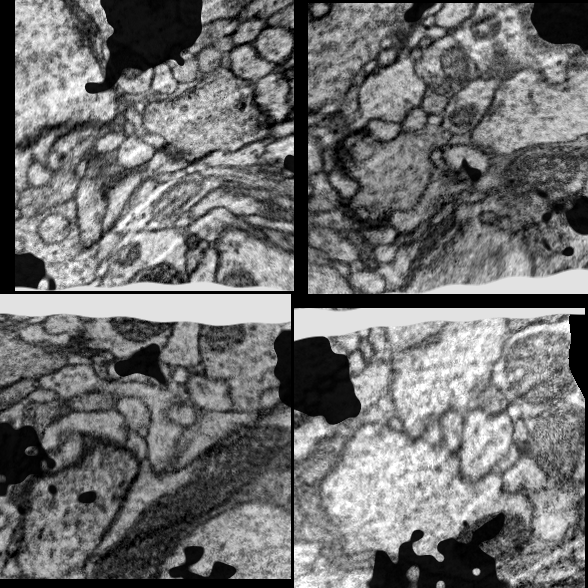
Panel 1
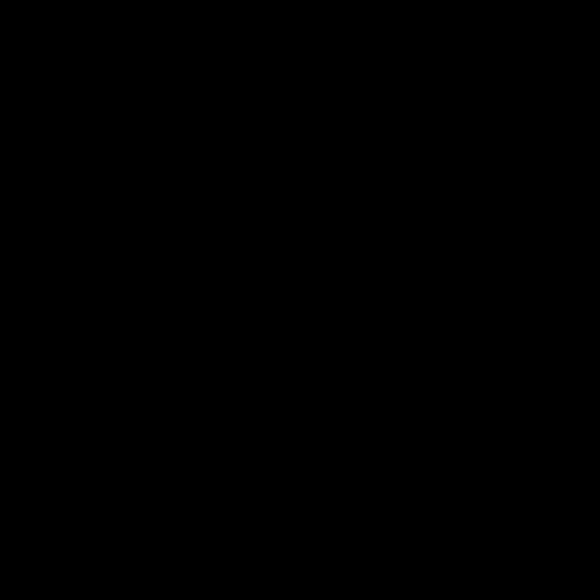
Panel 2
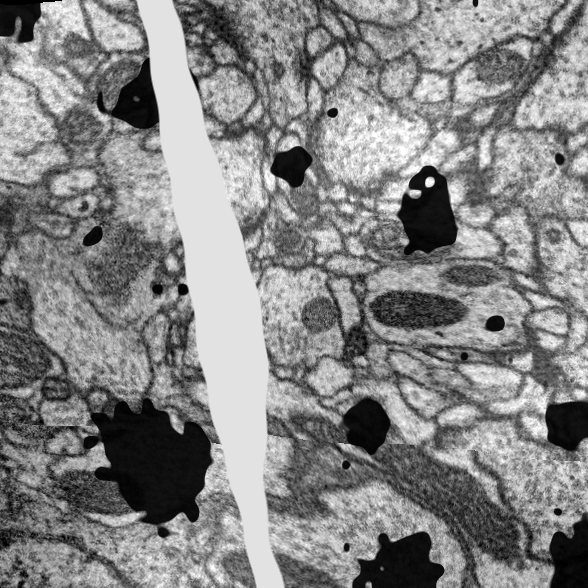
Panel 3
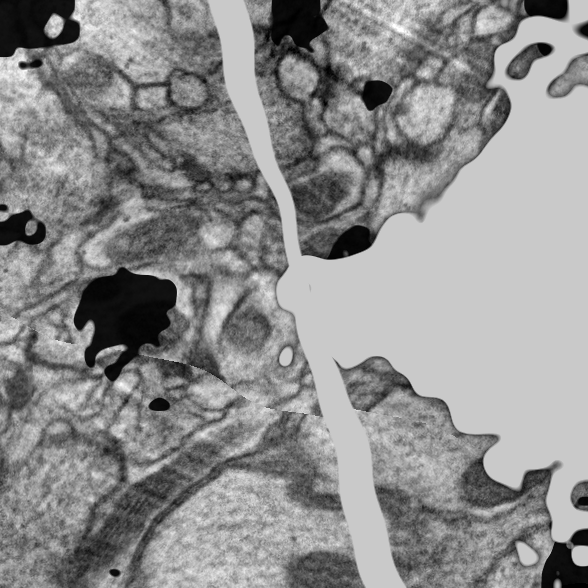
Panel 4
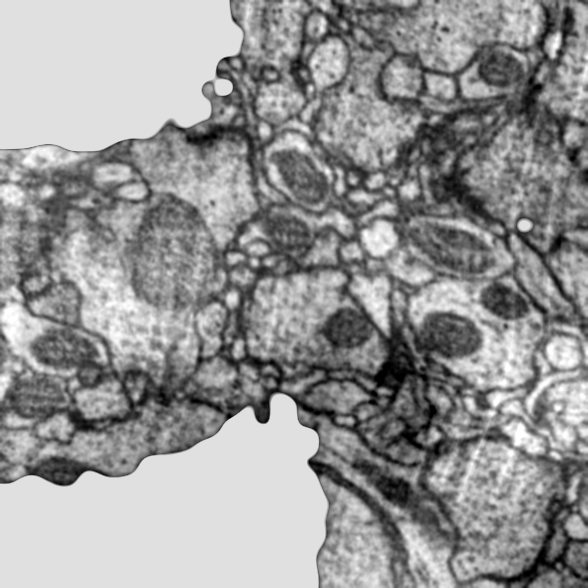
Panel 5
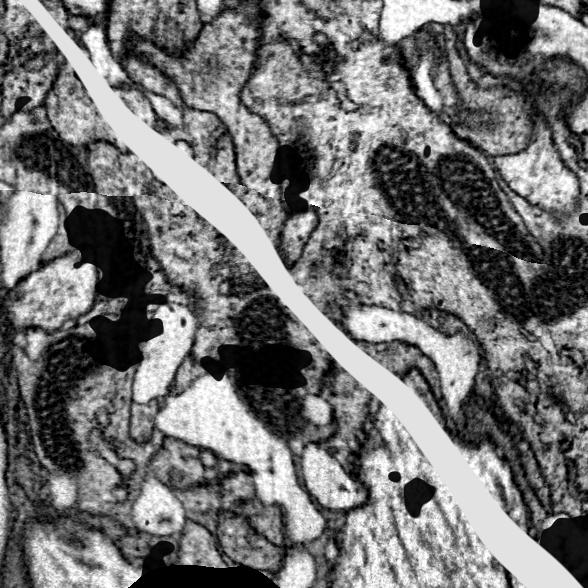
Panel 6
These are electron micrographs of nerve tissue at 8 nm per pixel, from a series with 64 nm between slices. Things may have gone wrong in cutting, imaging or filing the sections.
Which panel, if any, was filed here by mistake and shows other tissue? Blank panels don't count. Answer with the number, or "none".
6

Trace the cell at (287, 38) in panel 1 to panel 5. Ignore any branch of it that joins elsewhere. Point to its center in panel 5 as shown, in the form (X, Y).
(317, 26)

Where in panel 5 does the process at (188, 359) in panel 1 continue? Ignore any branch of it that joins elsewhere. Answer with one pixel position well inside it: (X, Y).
(373, 293)

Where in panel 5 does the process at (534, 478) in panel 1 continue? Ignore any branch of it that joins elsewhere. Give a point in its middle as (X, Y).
(61, 426)

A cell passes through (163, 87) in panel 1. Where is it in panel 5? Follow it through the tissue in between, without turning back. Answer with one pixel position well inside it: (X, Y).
(443, 87)

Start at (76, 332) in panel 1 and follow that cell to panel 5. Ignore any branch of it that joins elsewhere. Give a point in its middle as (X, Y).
(564, 352)

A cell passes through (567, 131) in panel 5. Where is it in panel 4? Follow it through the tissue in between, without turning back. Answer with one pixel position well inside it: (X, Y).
(10, 146)

